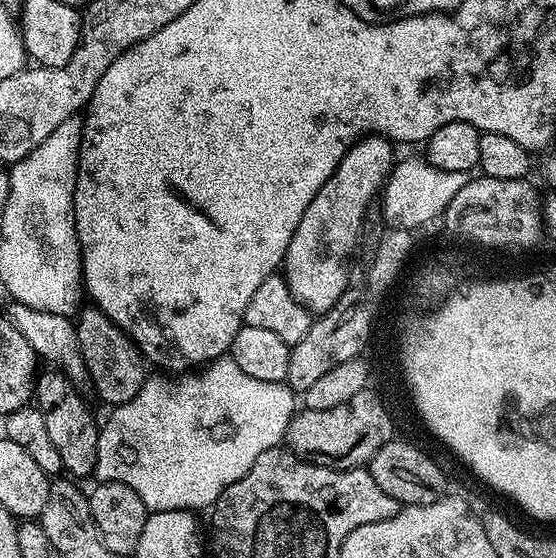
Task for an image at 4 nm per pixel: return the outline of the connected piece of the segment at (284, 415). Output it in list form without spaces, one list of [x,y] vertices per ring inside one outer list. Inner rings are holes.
[[[224,355],[219,360],[210,362],[206,367],[188,372],[180,377],[183,377],[180,381],[166,381],[163,377],[148,376],[144,380],[141,391],[137,391],[137,395],[133,395],[133,399],[129,399],[123,405],[114,406],[108,412],[111,414],[102,422],[107,433],[99,431],[103,437],[103,445],[97,443],[97,449],[103,449],[103,461],[107,461],[107,465],[111,465],[111,473],[115,473],[115,477],[123,477],[123,483],[141,497],[141,502],[151,513],[177,511],[178,509],[200,511],[199,509],[205,508],[204,510],[206,510],[208,507],[214,506],[215,500],[222,495],[225,487],[237,483],[237,479],[241,479],[241,475],[245,475],[245,471],[249,471],[249,467],[253,467],[253,463],[257,463],[257,455],[261,455],[266,449],[276,448],[286,438],[287,427],[297,412],[296,390],[282,381],[265,383],[265,379],[253,379],[250,375],[245,375],[245,371],[241,371],[241,367],[237,367],[237,363],[233,363],[233,359],[229,355]]]

